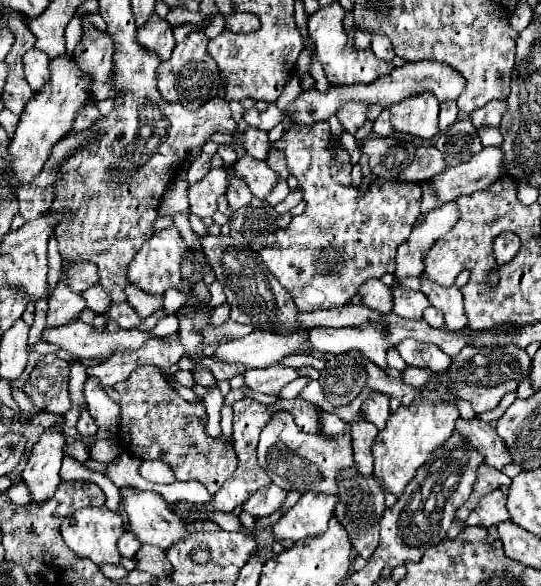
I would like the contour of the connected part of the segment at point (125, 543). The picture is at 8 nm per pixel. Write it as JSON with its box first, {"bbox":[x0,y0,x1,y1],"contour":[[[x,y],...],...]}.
{"bbox":[117,532,141,558],"contour":[[[125,532],[121,536],[121,540],[117,542],[117,548],[119,548],[119,554],[125,556],[125,558],[133,558],[137,554],[137,550],[141,548],[141,540],[133,534],[133,532]]]}

